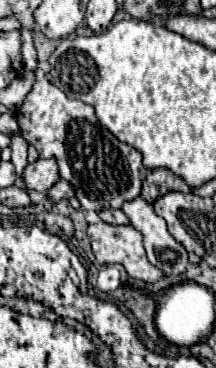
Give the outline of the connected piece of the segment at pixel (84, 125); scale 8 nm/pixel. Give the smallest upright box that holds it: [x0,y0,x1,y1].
[16,71,148,211]

